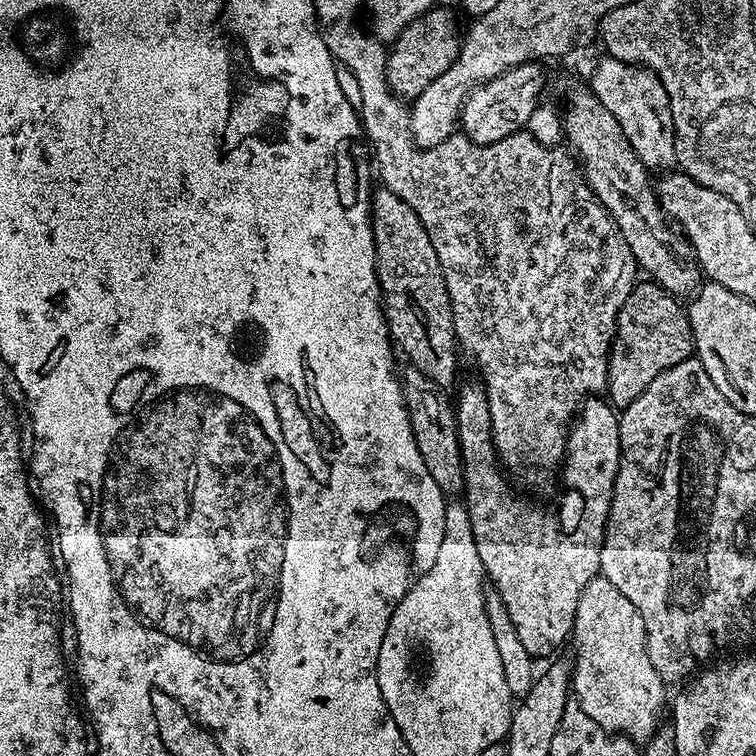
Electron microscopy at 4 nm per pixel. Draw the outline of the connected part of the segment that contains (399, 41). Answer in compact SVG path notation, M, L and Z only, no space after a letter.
M433 6L423 12L414 22L410 22L391 41L388 53L386 78L388 87L401 98L415 98L438 78L438 74L448 70L460 49L462 28L456 25L455 11L451 7Z

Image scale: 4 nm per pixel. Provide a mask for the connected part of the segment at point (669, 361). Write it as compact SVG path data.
M655 282L637 283L626 298L616 319L616 335L608 354L606 396L617 409L623 410L670 366L693 355L692 331L685 305Z

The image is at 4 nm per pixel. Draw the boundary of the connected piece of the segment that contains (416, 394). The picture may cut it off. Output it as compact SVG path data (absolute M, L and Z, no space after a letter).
M408 366L402 372L404 389L404 405L408 411L410 430L414 430L414 442L418 446L418 454L422 454L422 462L426 462L426 470L430 470L430 478L438 482L438 486L446 494L463 493L464 463L460 453L460 443L456 430L456 414L445 393L422 370Z

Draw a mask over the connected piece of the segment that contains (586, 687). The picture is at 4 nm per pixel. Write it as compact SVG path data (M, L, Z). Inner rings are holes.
M596 576L582 590L582 598L578 598L578 610L572 627L571 643L576 643L576 660L572 669L571 691L574 693L575 703L580 705L602 730L618 736L627 736L629 740L643 742L650 739L656 729L662 723L662 717L666 712L666 700L664 704L664 691L666 685L658 670L650 663L650 654L646 654L646 626L642 622L642 614L604 576Z

